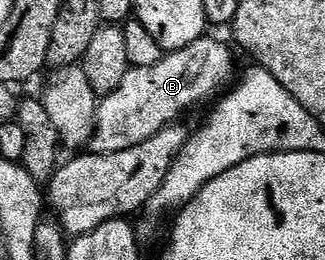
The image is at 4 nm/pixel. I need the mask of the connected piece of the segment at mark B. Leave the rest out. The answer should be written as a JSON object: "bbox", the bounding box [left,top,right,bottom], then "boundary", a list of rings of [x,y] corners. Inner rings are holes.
{"bbox":[91,36,234,154],"boundary":[[[212,36],[195,40],[195,44],[182,50],[166,53],[162,62],[151,68],[130,68],[117,91],[100,99],[97,129],[93,132],[91,143],[92,153],[114,154],[135,148],[143,144],[143,140],[151,140],[155,132],[184,119],[181,117],[188,110],[204,102],[212,103],[222,92],[228,91],[234,81],[232,78],[233,54],[219,39]]]}

